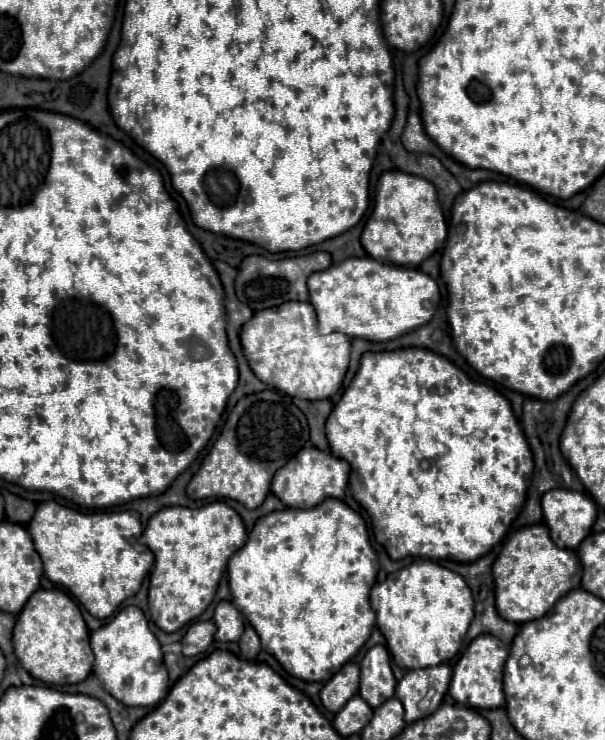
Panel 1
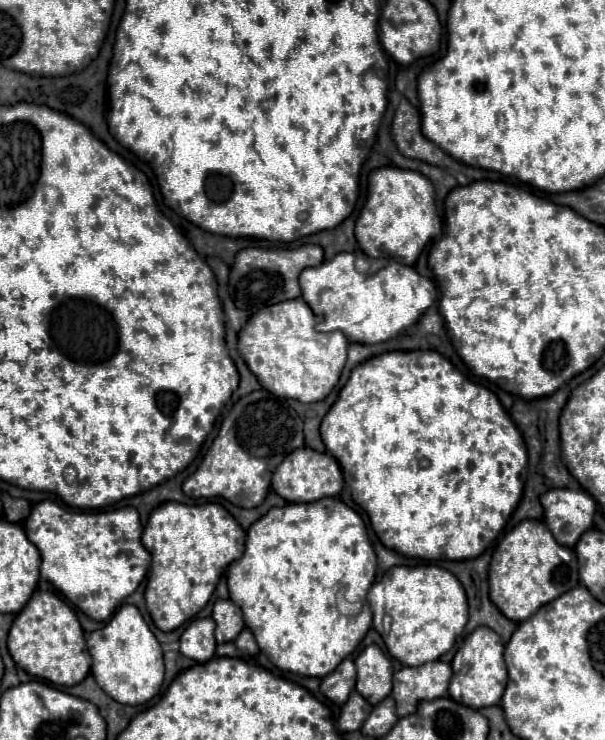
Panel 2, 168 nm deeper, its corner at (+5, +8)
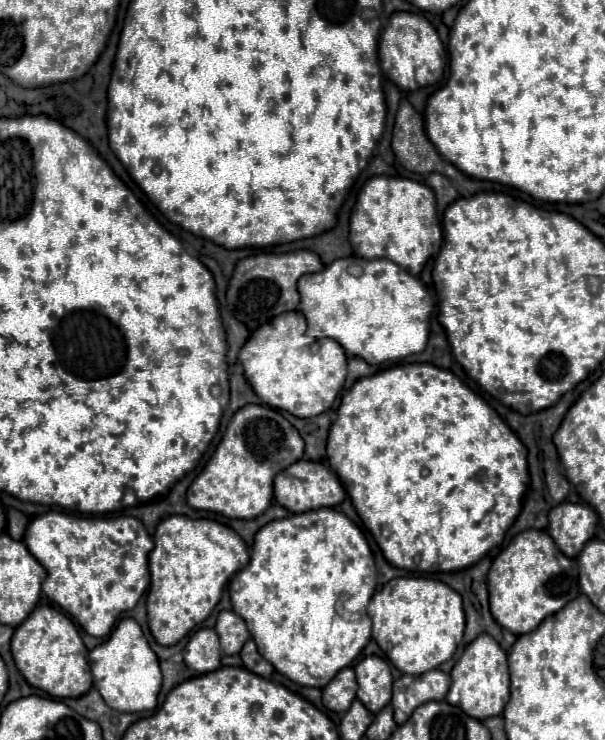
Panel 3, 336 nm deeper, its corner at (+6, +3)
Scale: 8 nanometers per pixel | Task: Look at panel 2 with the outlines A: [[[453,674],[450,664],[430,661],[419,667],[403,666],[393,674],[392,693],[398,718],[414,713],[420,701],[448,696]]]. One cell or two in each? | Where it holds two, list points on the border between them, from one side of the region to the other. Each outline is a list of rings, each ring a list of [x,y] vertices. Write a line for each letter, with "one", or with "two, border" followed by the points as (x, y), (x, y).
A: one

